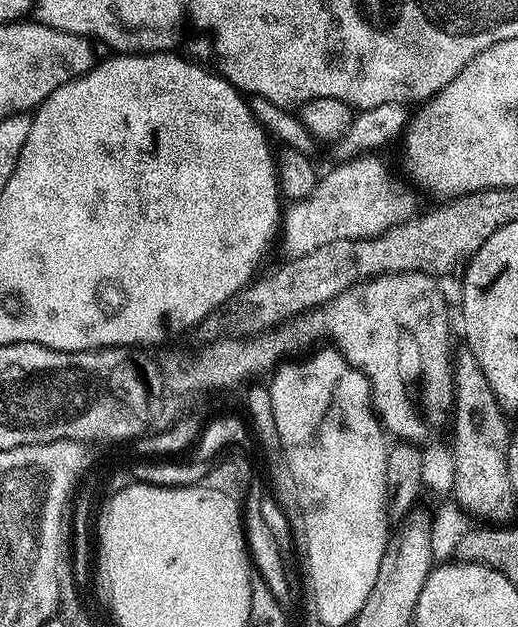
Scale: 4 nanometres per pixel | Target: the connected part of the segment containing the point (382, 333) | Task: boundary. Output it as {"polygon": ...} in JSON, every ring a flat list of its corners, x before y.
{"polygon":[[392,272,386,275,378,275,357,283,334,299,328,300,317,312,319,314,318,327,324,334,330,335,329,342,346,356,346,360,351,365,360,369,368,377,374,410,377,411,378,418,382,420,383,428,395,440,409,441,415,445,425,444,435,434,433,431,440,430,445,419,447,418,447,422,451,418,454,409,454,368,452,366,452,347,450,351,450,311,446,308,446,295,442,292,442,287,438,283,440,282,435,276,424,272]]}

